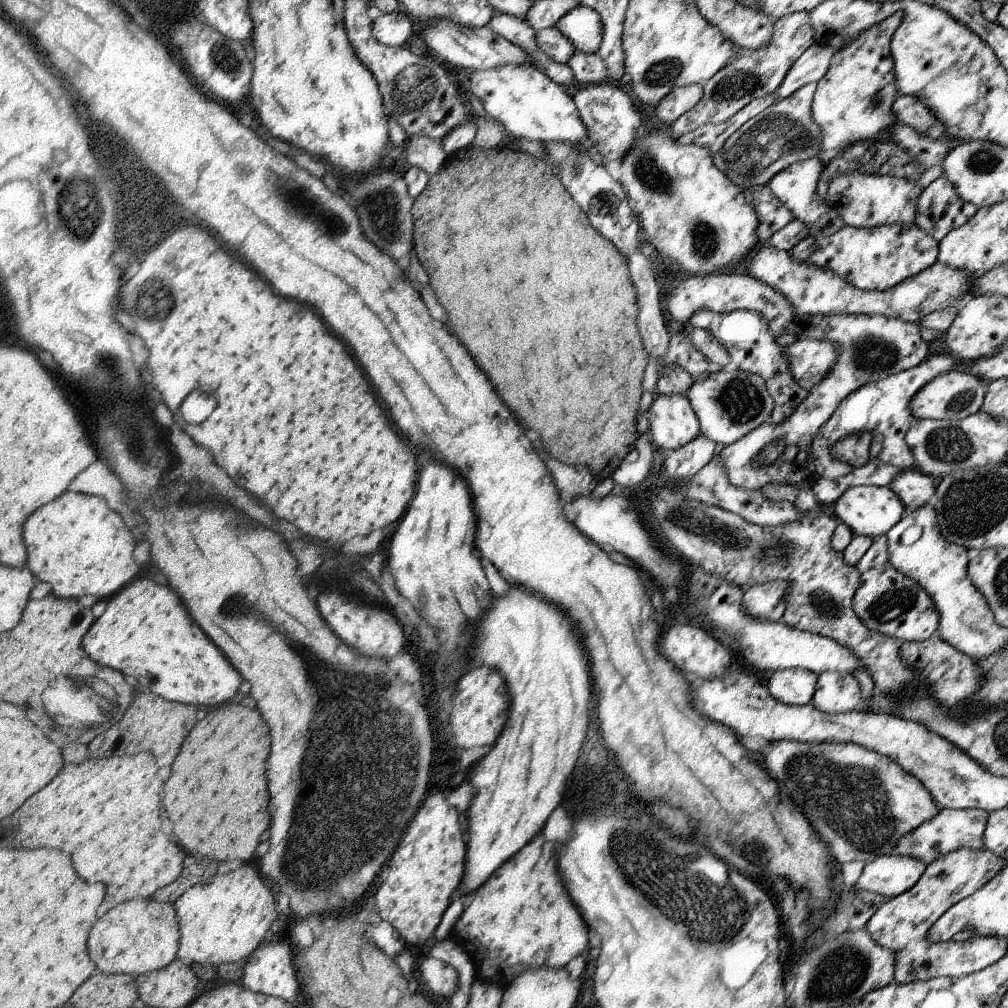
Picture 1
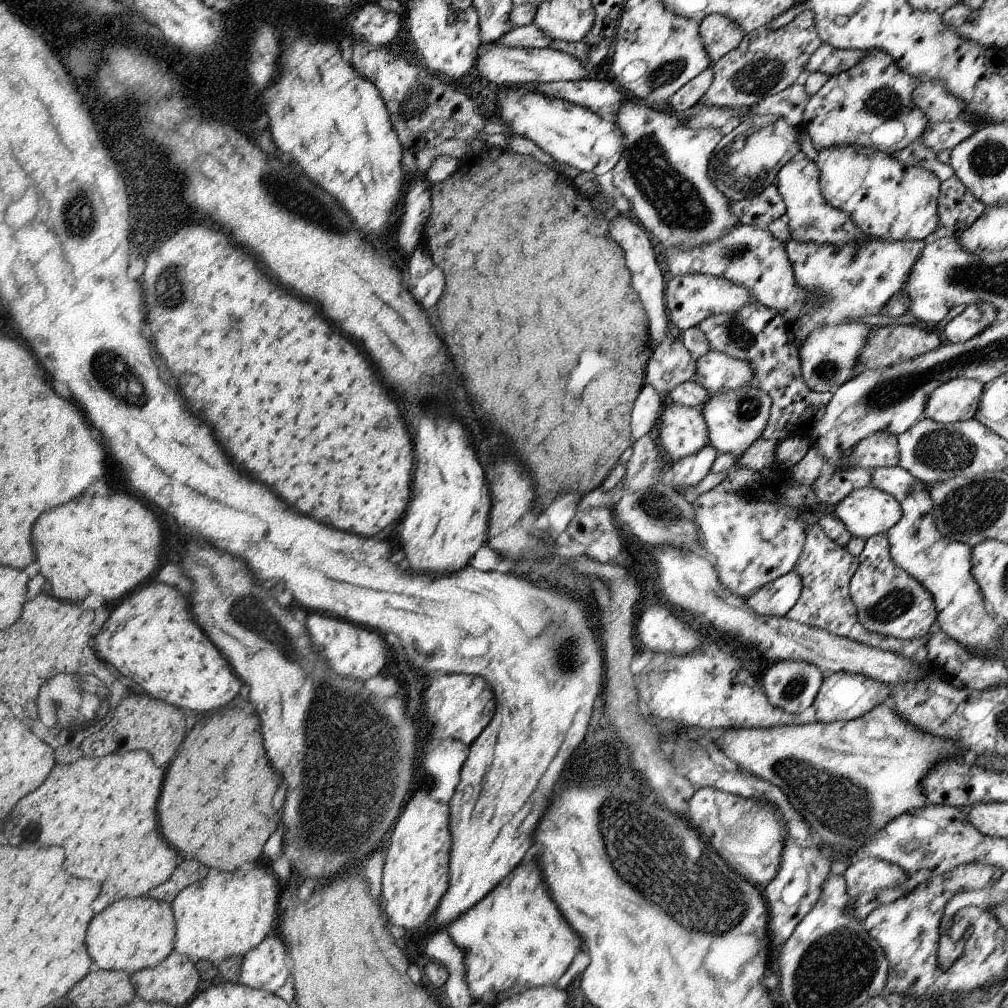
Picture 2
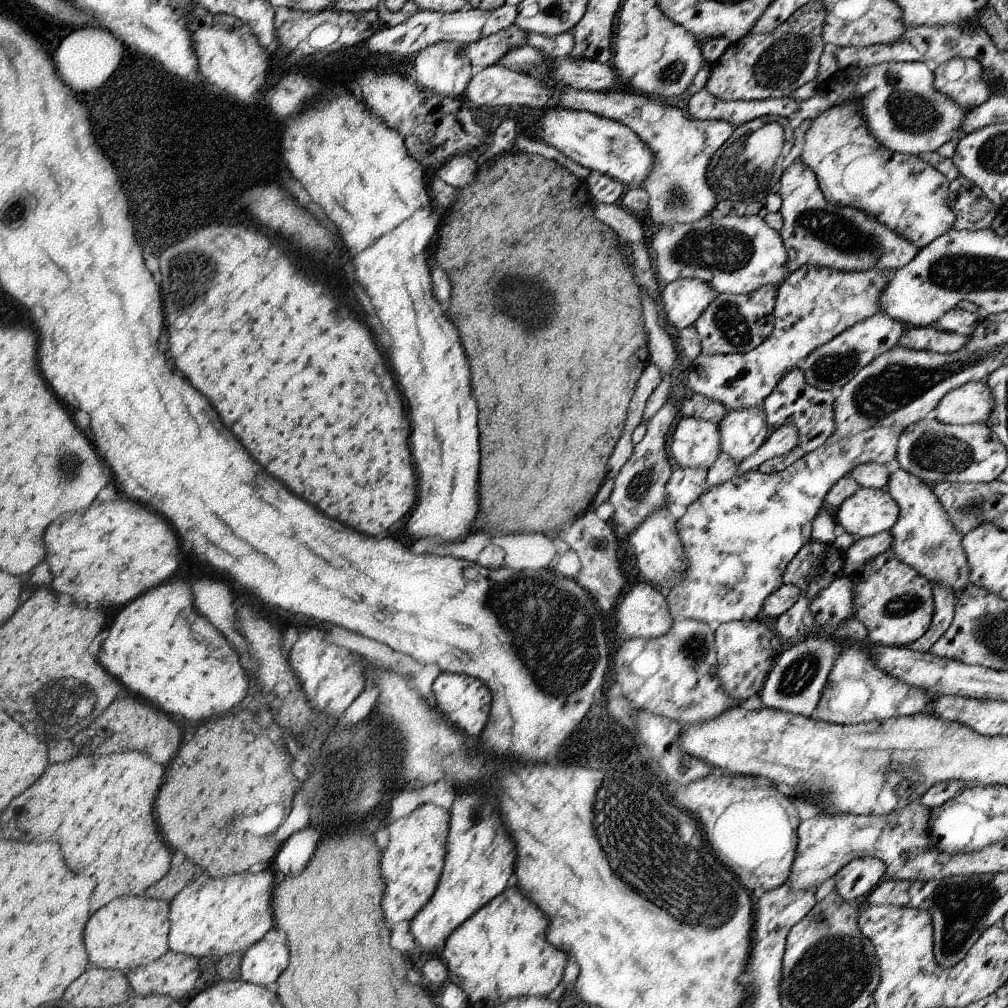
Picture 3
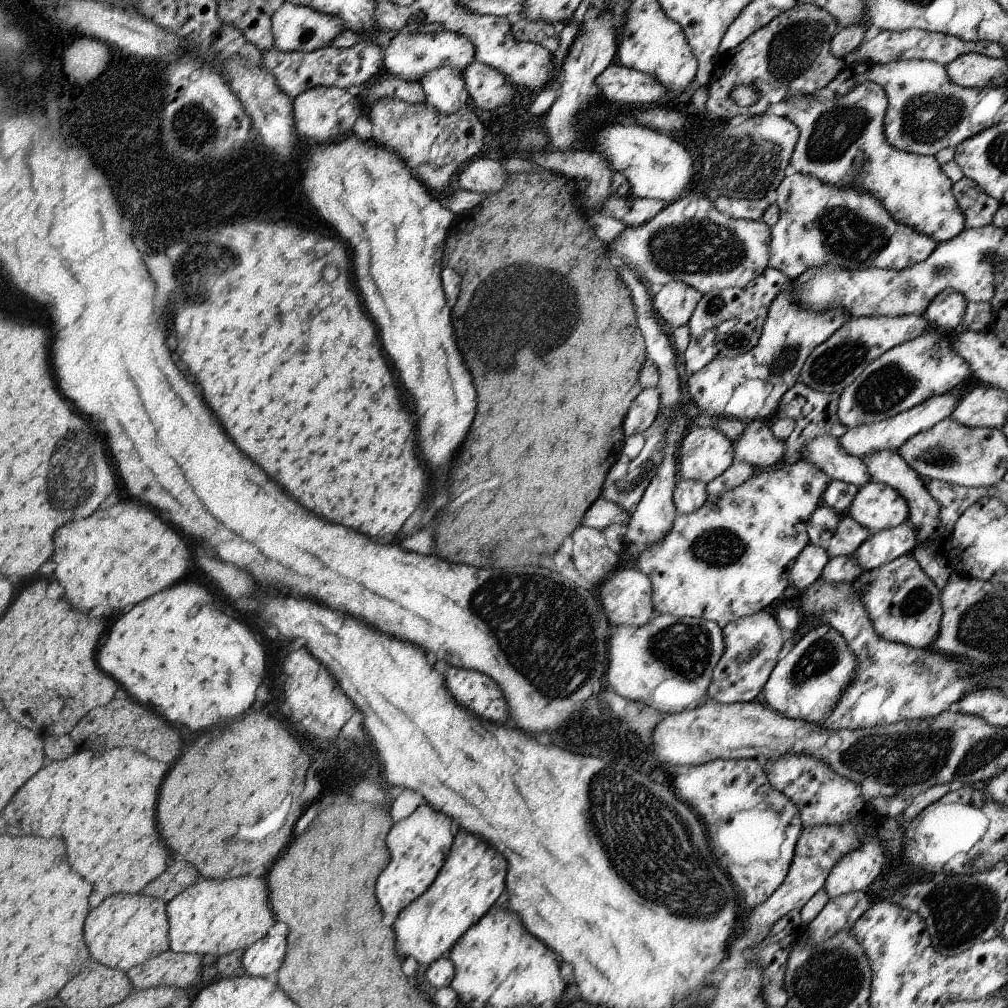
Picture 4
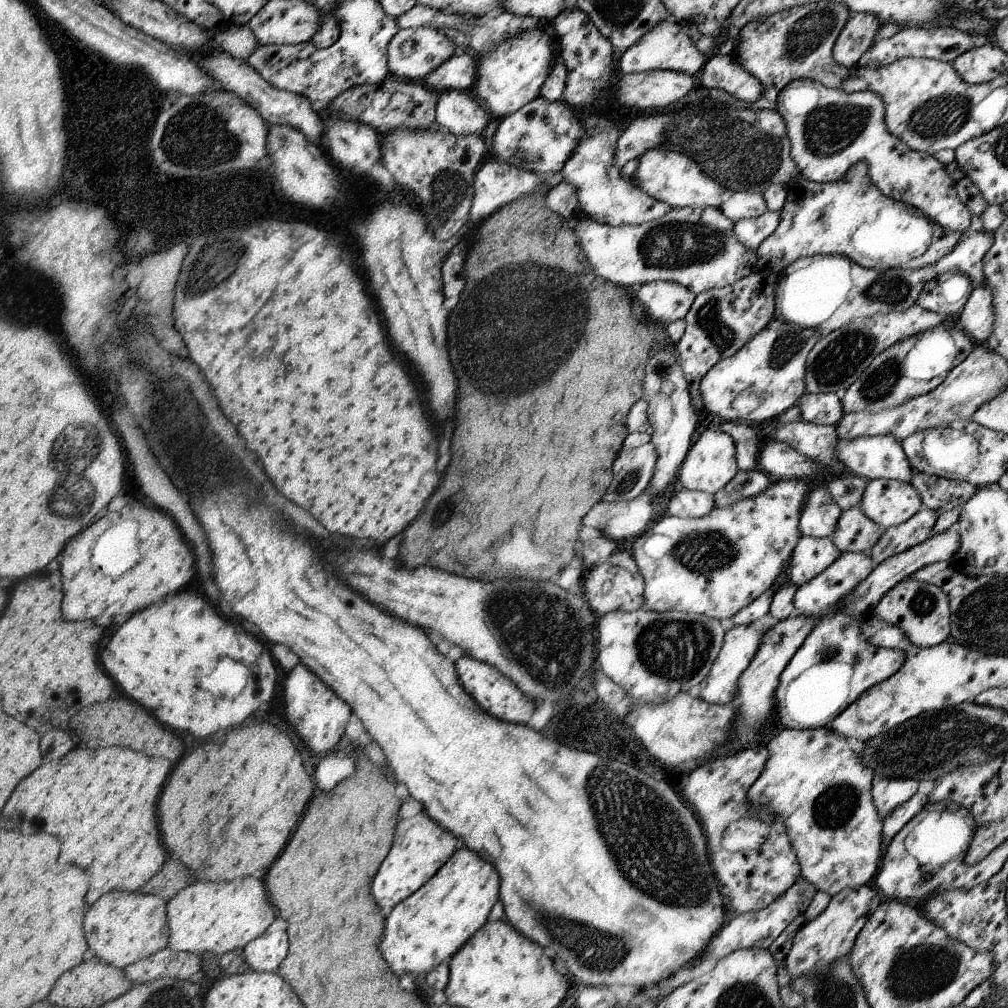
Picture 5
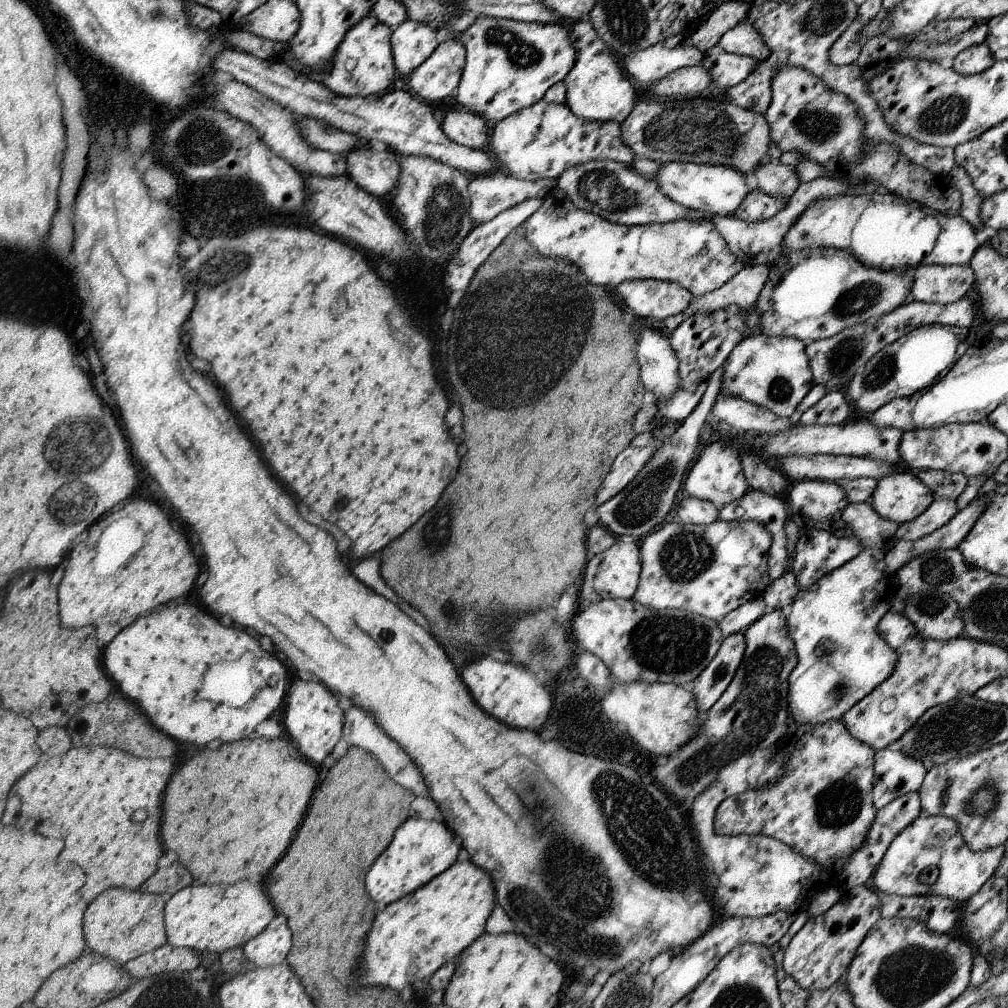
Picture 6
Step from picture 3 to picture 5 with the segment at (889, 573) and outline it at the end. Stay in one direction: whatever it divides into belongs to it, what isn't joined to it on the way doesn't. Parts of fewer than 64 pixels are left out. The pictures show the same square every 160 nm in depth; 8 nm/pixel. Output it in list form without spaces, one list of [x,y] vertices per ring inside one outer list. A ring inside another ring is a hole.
[[[912,577],[901,580],[893,589],[890,589],[872,608],[872,612],[888,624],[901,627],[910,642],[917,647],[940,644],[944,640],[949,640],[952,632],[952,608],[949,596],[941,587]]]

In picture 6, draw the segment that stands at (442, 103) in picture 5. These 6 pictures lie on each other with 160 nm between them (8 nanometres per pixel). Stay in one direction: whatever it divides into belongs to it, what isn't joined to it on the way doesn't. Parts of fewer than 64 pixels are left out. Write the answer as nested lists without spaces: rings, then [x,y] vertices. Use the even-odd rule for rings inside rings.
[[[464,108],[444,112],[440,123],[444,134],[456,144],[478,150],[488,142],[490,132],[484,118]]]

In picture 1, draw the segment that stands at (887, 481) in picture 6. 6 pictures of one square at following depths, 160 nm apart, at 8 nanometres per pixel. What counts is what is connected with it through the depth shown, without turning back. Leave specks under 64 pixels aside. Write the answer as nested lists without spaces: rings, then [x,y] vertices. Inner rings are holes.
[[[859,485],[848,488],[834,503],[834,517],[844,523],[853,535],[880,537],[893,529],[906,515],[905,506],[890,487]]]

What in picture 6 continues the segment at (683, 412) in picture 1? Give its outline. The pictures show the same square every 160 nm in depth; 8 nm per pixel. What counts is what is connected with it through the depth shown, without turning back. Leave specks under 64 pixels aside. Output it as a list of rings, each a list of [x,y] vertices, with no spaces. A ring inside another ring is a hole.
[[[712,439],[710,444],[702,449],[698,455],[698,460],[692,464],[689,476],[686,477],[683,486],[684,496],[713,502],[718,509],[744,497],[750,490],[750,486],[746,482],[740,456],[741,451],[733,441]]]

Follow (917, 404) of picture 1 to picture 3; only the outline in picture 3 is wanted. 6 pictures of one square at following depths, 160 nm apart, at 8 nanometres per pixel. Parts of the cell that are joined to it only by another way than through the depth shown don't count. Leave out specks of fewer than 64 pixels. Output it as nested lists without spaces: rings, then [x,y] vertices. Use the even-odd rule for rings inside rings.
[[[970,382],[946,394],[932,417],[950,425],[980,424],[990,418],[996,405],[986,382]]]

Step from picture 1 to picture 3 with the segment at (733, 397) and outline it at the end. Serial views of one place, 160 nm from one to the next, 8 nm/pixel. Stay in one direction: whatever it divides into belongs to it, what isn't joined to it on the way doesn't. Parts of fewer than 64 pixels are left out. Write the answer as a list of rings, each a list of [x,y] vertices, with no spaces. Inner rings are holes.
[[[762,406],[728,411],[718,426],[721,428],[722,453],[728,454],[736,463],[752,456],[772,432]]]

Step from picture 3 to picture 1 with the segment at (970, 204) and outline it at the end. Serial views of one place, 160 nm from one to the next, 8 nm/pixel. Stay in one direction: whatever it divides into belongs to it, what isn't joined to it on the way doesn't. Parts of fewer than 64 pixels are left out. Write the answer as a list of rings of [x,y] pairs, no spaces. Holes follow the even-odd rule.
[[[942,175],[918,198],[915,224],[940,243],[948,232],[966,224],[978,210],[974,204],[963,202],[954,184]]]

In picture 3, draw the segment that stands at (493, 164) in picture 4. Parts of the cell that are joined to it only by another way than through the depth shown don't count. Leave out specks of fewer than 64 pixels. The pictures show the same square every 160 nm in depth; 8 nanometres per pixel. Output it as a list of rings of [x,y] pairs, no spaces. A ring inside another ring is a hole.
[[[459,155],[446,162],[440,170],[433,172],[433,177],[443,180],[450,186],[466,188],[476,180],[478,170],[479,165],[470,156]]]

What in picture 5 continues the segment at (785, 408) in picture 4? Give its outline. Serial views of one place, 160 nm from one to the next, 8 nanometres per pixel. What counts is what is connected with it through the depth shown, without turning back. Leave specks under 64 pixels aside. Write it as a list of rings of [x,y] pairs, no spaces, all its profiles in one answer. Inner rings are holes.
[[[804,392],[796,405],[800,409],[801,420],[805,423],[836,427],[844,415],[841,399],[836,393]]]

